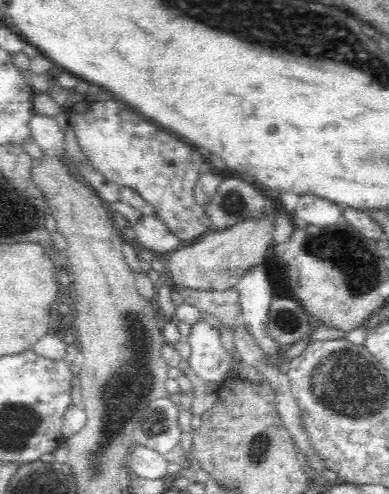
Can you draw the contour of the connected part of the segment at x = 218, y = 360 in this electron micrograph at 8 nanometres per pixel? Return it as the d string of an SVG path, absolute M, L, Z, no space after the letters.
M206 320L191 326L191 333L186 340L191 346L188 358L189 366L200 380L221 384L230 370L231 356L222 346L218 329Z

